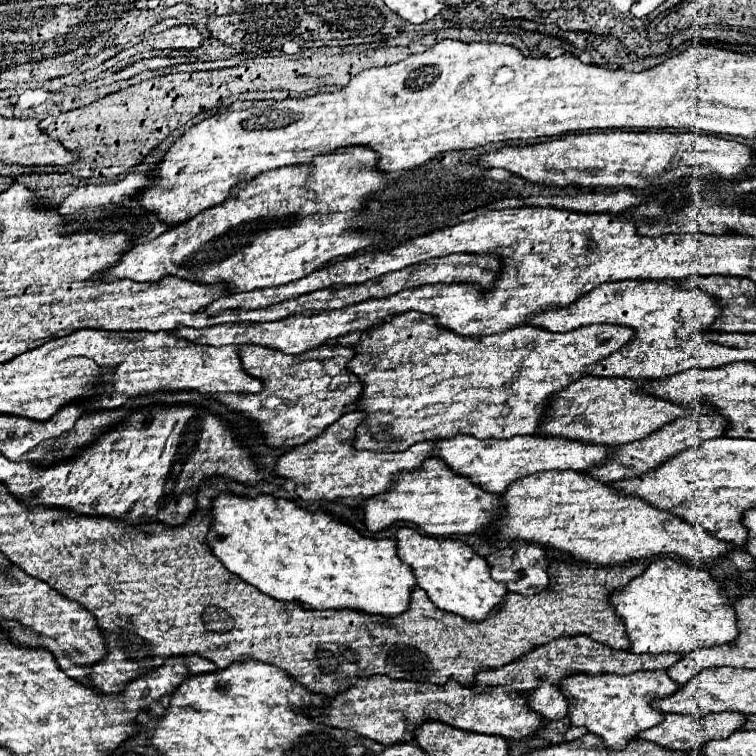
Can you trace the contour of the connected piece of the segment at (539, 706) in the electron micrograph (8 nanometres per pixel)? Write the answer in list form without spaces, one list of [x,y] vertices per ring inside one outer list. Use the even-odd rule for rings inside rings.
[[[541,682],[541,688],[529,696],[529,706],[547,720],[561,720],[569,712],[565,696],[553,682]]]

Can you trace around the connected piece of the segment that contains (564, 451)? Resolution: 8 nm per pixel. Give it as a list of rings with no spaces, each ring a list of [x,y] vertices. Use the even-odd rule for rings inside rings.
[[[453,436],[437,440],[433,456],[441,458],[455,474],[469,478],[475,486],[489,490],[491,494],[501,494],[511,482],[521,476],[543,472],[543,470],[587,470],[595,464],[601,464],[611,446],[569,442],[563,438],[541,438],[541,436],[513,436],[507,440],[479,440],[473,436]]]

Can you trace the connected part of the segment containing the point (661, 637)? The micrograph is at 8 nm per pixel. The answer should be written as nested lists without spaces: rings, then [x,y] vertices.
[[[663,558],[653,564],[625,588],[611,596],[611,604],[623,618],[631,652],[677,652],[687,654],[699,648],[729,644],[739,636],[733,602],[721,594],[721,584],[707,570]]]

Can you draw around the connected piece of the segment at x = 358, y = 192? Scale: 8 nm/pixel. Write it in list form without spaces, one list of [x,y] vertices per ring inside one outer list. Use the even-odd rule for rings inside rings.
[[[351,146],[343,152],[323,154],[313,158],[309,166],[285,166],[277,170],[267,170],[251,180],[237,184],[225,202],[199,212],[177,228],[169,228],[155,240],[147,240],[131,246],[111,268],[93,274],[91,280],[113,282],[129,278],[135,282],[159,282],[165,276],[177,276],[197,284],[223,284],[231,294],[249,292],[257,288],[271,288],[295,282],[327,266],[335,258],[353,256],[357,250],[383,242],[383,234],[363,234],[359,230],[345,230],[345,226],[361,218],[361,208],[369,194],[383,190],[389,182],[387,174],[377,170],[377,156],[369,148]]]

